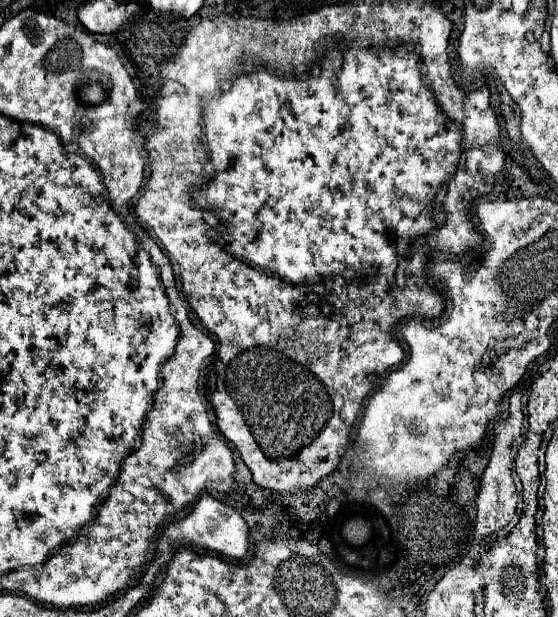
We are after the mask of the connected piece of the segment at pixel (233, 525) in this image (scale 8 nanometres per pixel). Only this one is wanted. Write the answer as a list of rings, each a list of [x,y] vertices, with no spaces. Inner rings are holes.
[[[202,493],[196,507],[184,519],[168,523],[166,537],[170,539],[170,543],[174,543],[174,547],[188,545],[188,547],[198,547],[198,549],[208,549],[208,551],[216,551],[216,553],[232,557],[232,559],[242,559],[248,551],[246,521],[240,517],[240,513],[236,509],[214,499],[210,493]]]

